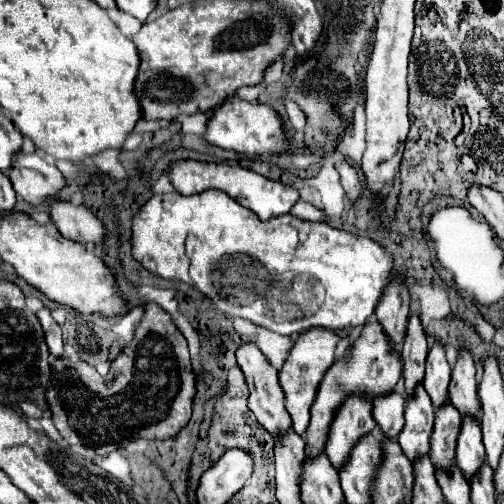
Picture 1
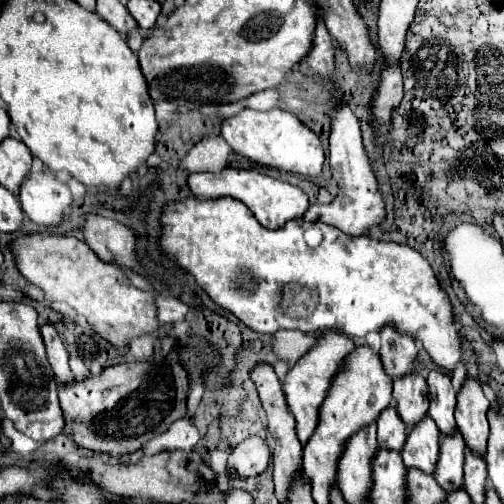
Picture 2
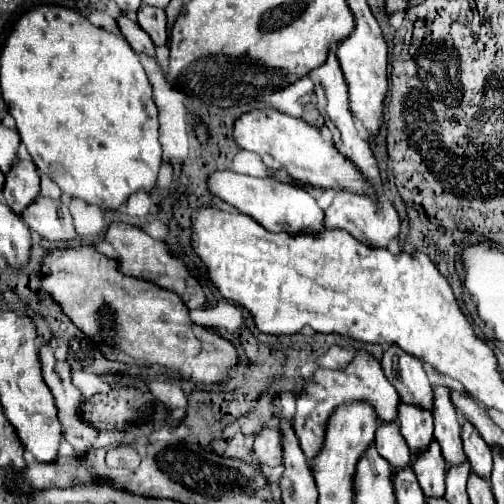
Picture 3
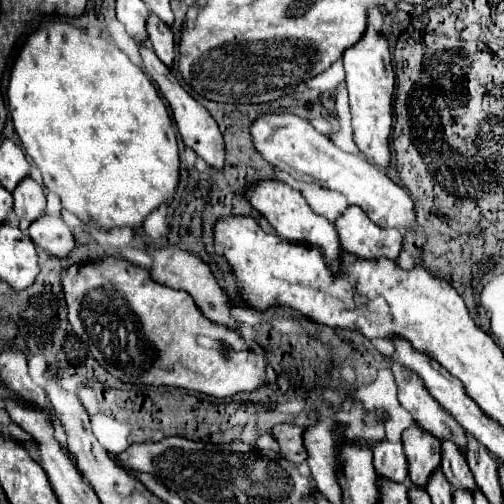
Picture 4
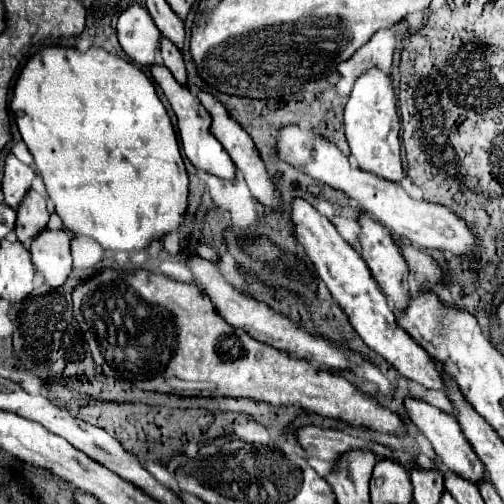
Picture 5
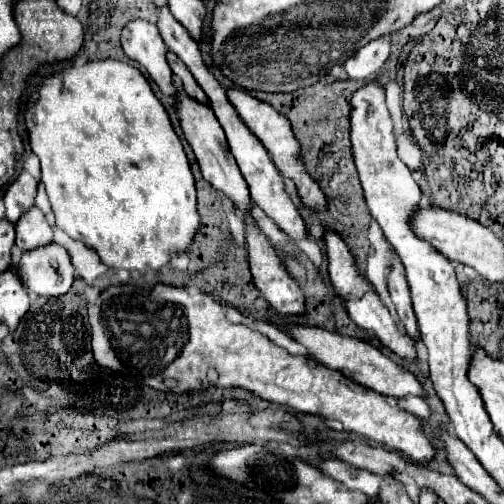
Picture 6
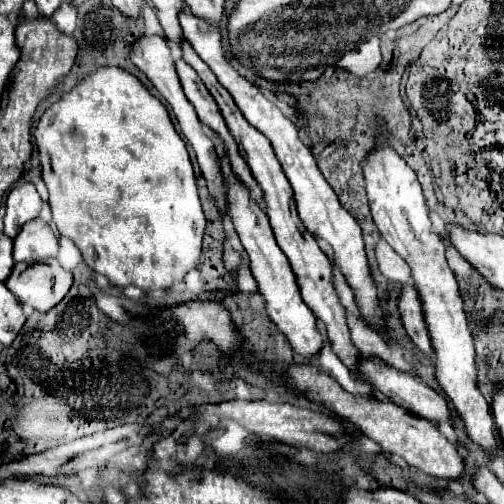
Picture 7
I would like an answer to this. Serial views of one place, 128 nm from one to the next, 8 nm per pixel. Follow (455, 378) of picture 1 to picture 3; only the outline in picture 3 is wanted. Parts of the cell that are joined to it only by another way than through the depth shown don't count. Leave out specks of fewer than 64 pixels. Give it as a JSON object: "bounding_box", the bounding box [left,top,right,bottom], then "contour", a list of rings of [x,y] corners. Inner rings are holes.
{"bounding_box":[462,422,492,480],"contour":[[[466,422],[462,428],[462,440],[464,440],[464,454],[468,456],[468,462],[472,464],[472,470],[488,480],[490,472],[492,472],[492,452],[486,446],[486,442],[480,438],[478,430]]]}

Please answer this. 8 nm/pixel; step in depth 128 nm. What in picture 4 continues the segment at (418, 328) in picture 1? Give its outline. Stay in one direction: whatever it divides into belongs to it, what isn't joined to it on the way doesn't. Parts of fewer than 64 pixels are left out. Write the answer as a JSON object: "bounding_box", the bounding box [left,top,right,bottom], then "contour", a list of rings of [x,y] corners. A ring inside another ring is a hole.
{"bounding_box":[402,424,442,488],"contour":[[[414,424],[412,428],[404,430],[402,444],[408,460],[410,482],[418,488],[424,488],[428,476],[432,476],[432,472],[440,468],[440,460],[442,460],[440,442],[426,430],[422,430],[418,424]]]}

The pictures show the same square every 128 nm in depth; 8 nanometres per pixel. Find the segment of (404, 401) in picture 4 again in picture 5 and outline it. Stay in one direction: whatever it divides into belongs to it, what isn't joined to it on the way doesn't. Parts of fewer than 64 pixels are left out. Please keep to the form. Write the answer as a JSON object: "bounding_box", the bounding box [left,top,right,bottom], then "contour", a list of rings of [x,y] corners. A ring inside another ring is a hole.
{"bounding_box":[406,398,484,484],"contour":[[[406,398],[406,410],[410,414],[410,420],[416,424],[416,428],[430,440],[430,444],[434,446],[434,450],[436,450],[436,454],[442,460],[446,470],[462,476],[464,480],[470,480],[472,484],[480,484],[484,480],[484,466],[482,466],[480,458],[476,458],[472,446],[464,438],[464,434],[458,426],[458,420],[454,416],[444,414],[436,406],[426,404],[422,400],[414,400],[414,398]]]}

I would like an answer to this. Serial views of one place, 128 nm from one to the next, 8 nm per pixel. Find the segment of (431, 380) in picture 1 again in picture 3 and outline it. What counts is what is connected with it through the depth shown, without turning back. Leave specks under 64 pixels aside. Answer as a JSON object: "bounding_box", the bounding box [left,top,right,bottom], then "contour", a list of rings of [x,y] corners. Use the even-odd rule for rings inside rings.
{"bounding_box":[434,388,466,464],"contour":[[[434,388],[434,438],[440,444],[444,460],[448,464],[466,462],[460,438],[460,426],[456,422],[456,408],[448,398],[448,388]]]}

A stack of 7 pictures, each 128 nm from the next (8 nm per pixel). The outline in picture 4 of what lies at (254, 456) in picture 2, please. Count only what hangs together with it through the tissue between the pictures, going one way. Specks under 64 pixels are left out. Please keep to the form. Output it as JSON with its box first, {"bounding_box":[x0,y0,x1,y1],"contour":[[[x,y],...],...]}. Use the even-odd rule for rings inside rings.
{"bounding_box":[274,424,308,464],"contour":[[[296,424],[274,426],[274,438],[280,444],[280,454],[294,464],[302,464],[308,458],[302,434],[304,434],[304,428]]]}

